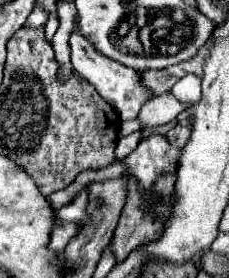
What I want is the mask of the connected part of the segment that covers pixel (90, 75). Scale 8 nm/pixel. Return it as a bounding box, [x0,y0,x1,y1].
[70,27,150,121]

